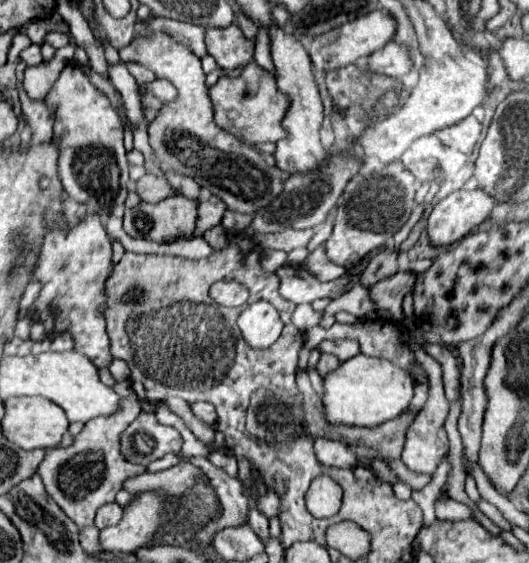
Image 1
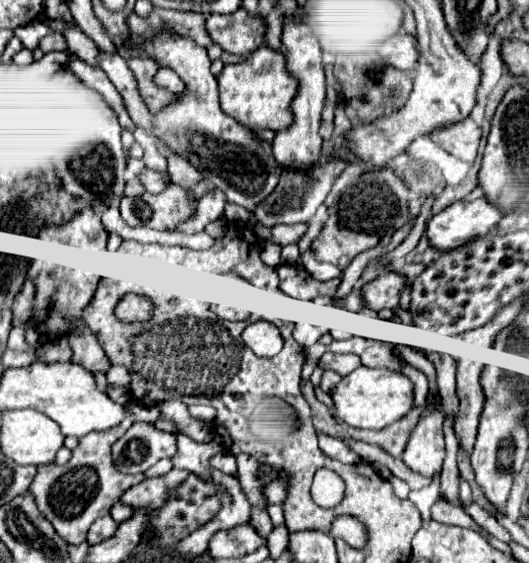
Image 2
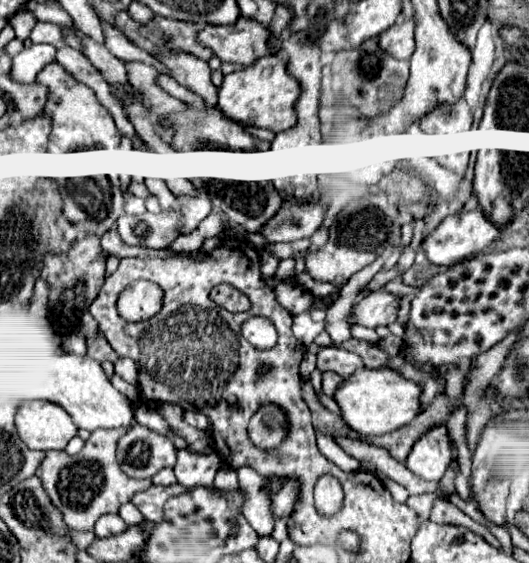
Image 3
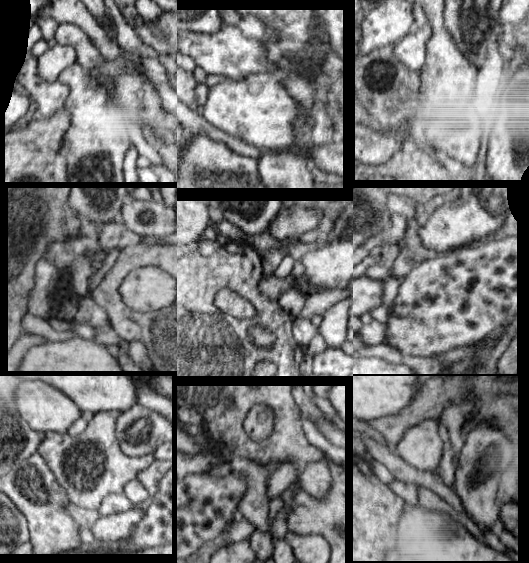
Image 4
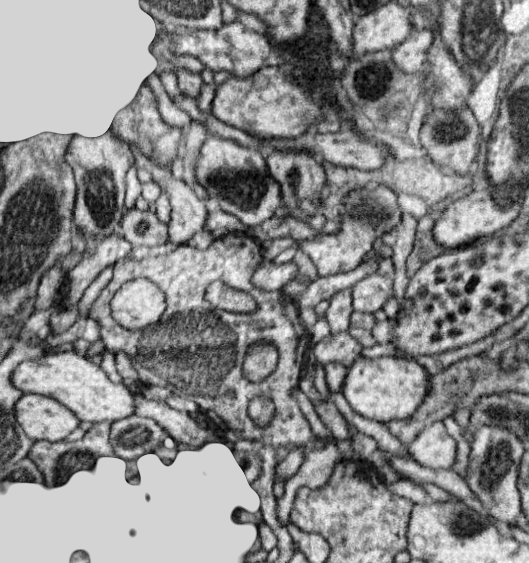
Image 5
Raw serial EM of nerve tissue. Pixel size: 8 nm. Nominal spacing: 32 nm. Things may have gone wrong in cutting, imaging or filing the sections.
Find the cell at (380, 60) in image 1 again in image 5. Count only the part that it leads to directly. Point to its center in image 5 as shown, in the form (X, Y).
(411, 56)

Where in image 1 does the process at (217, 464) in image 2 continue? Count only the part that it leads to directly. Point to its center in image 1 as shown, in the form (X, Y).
(221, 459)

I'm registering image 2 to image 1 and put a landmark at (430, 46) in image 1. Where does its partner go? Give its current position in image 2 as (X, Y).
(430, 40)

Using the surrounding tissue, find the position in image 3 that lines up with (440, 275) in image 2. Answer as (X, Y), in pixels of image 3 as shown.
(440, 295)

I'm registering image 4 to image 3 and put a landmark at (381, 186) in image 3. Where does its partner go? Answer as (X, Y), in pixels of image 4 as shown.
(391, 165)

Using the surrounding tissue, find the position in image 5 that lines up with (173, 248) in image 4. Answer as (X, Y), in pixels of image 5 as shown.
(163, 259)

